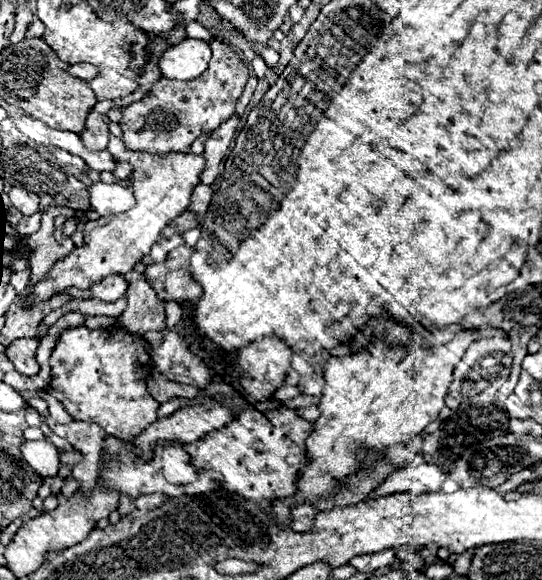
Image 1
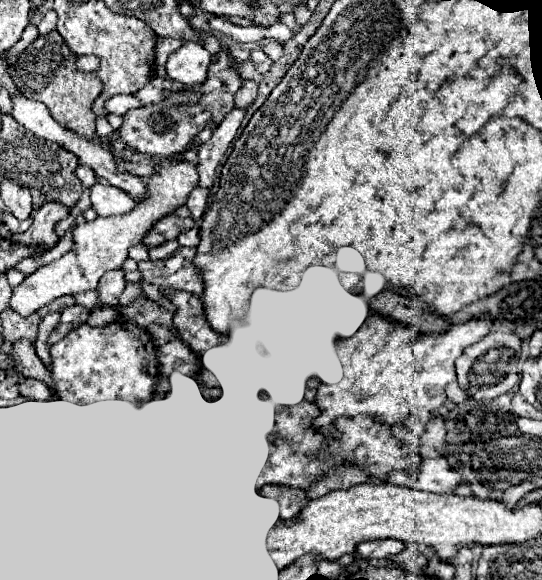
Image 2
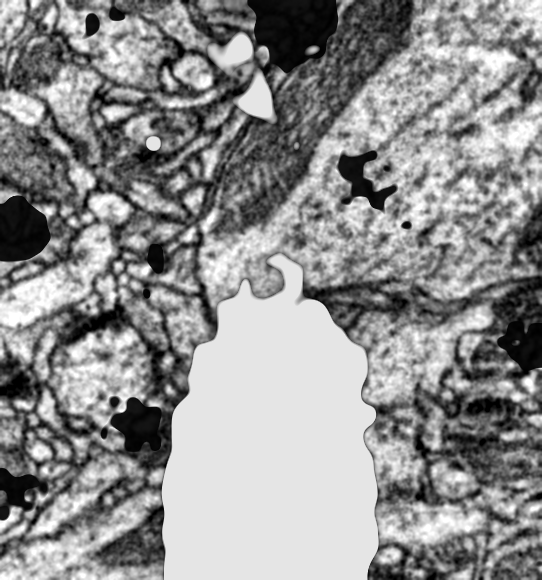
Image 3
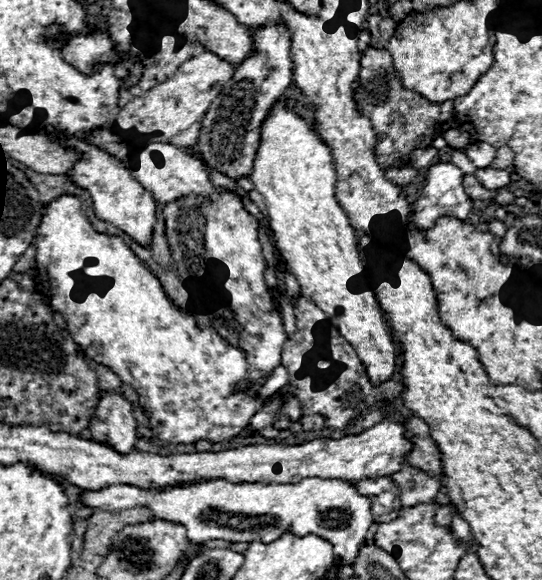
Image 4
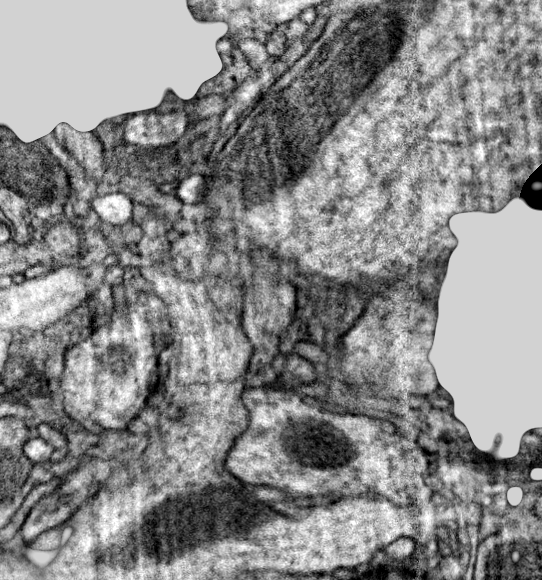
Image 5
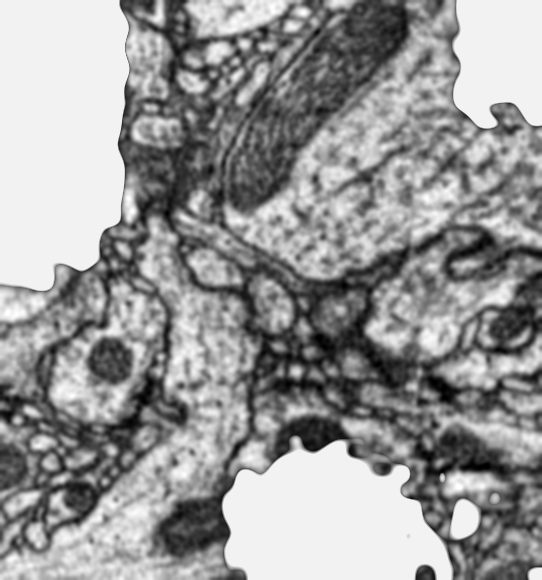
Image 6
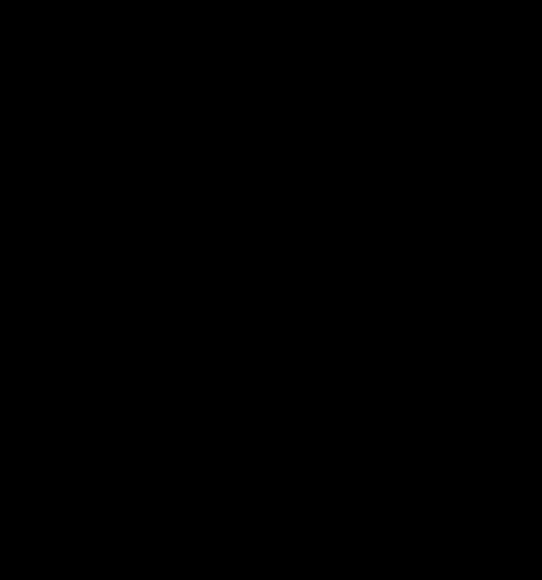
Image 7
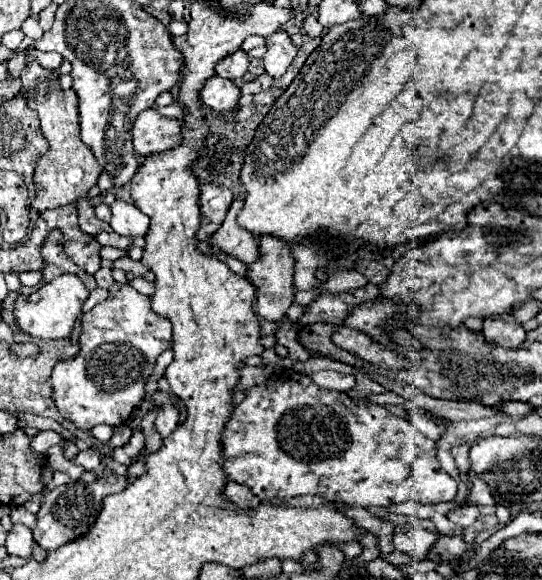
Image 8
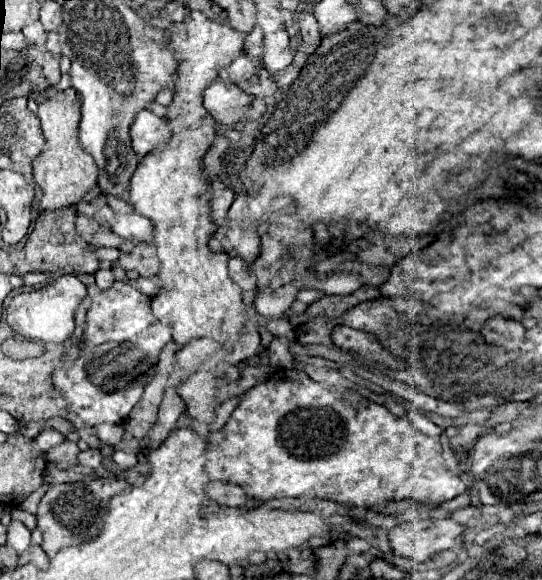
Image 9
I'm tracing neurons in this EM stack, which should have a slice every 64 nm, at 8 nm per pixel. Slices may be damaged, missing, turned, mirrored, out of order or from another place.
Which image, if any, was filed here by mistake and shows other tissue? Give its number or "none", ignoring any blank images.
4

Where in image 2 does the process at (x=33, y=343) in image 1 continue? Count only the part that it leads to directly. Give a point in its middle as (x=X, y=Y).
(x=28, y=362)

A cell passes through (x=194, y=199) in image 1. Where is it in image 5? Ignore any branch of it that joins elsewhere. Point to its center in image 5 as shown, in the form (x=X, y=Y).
(x=189, y=190)

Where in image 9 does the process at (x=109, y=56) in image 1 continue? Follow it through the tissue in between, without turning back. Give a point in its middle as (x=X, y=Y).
(x=119, y=62)

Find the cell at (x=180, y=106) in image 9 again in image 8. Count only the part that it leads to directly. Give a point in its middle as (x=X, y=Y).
(x=157, y=535)

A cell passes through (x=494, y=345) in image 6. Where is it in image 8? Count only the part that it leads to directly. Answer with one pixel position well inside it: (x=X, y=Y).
(x=501, y=333)

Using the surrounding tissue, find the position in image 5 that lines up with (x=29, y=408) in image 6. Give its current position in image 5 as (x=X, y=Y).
(x=32, y=411)

